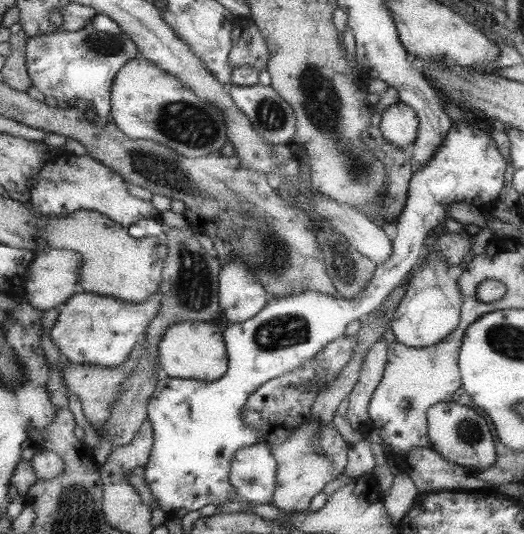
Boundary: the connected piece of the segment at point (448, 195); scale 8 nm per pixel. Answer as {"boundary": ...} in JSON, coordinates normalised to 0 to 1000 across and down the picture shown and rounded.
{"boundary":[[[866,230],[824,298],[796,315],[779,345],[775,384],[767,399],[752,410],[758,434],[746,451],[744,483],[719,496],[708,528],[681,556],[677,554],[672,562],[653,556],[622,560],[622,552],[607,545],[576,545],[573,552],[515,560],[511,573],[473,603],[435,603],[426,627],[427,637],[433,639],[437,693],[424,710],[389,715],[387,712],[340,710],[319,702],[305,706],[296,738],[282,758],[284,787],[292,792],[296,807],[296,831],[288,845],[288,858],[275,875],[275,899],[311,959],[344,968],[363,957],[389,953],[393,946],[429,951],[448,948],[454,927],[452,916],[441,903],[445,860],[460,841],[494,826],[494,811],[487,800],[473,800],[464,787],[466,758],[473,758],[477,742],[517,710],[584,684],[618,648],[655,631],[653,624],[658,622],[653,620],[653,612],[660,612],[668,599],[693,599],[710,581],[725,575],[739,562],[740,552],[763,536],[763,530],[784,513],[786,502],[794,500],[802,485],[809,481],[815,448],[824,429],[851,406],[857,380],[889,378],[912,386],[950,373],[958,354],[962,298],[947,283],[943,264],[927,257],[927,249],[916,249],[916,243],[920,236],[914,234],[901,238],[891,230]]]}

